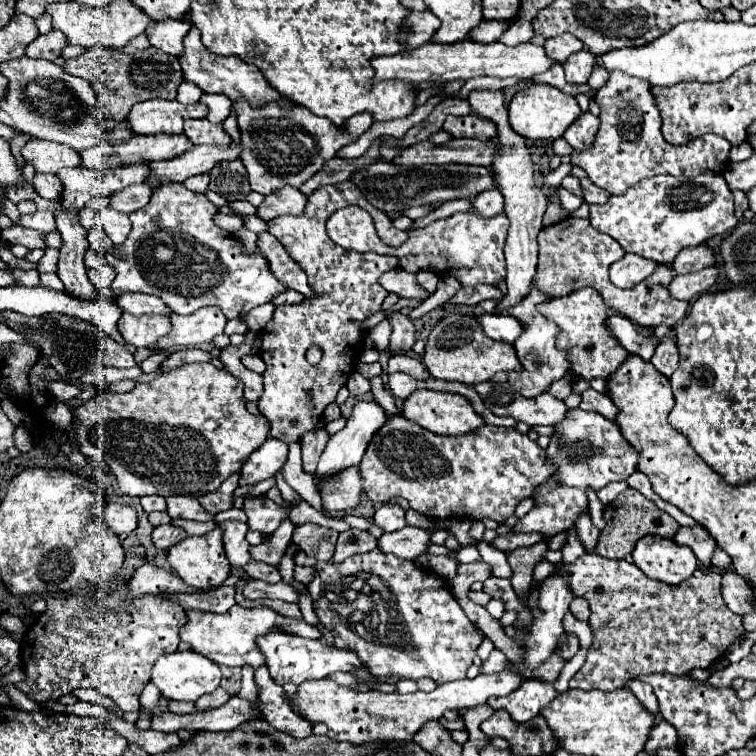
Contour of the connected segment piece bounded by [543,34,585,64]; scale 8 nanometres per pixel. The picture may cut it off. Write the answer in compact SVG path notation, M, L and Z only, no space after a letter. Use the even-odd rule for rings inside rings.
M561 34L557 38L549 38L543 48L545 48L545 52L549 52L549 56L553 56L557 62L563 64L573 52L579 52L585 46L573 34Z

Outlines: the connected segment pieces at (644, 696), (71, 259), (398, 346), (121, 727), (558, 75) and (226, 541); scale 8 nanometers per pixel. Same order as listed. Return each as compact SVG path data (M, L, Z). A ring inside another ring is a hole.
M631 680L629 684L627 684L627 688L643 702L643 706L645 708L649 708L649 712L653 712L653 714L657 714L657 700L655 700L655 694L653 694L653 688L649 686L649 684L643 684L641 680Z
M61 206L61 212L57 212L55 220L57 230L61 232L63 238L57 276L65 284L65 292L87 300L99 296L99 292L93 288L91 280L85 274L87 268L83 264L83 254L89 248L89 244L87 244L87 230L79 222L79 212Z
M395 312L395 314L389 314L389 320L391 320L391 326L393 326L393 334L391 334L391 344L389 344L389 350L391 352L403 352L403 350L409 350L415 342L415 328L413 328L413 322Z
M111 712L107 726L113 728L115 732L119 732L123 738L127 738L129 744L137 744L139 748L143 748L147 754L159 754L159 752L165 752L165 750L181 744L181 738L177 734L161 734L151 728L139 730L135 724L125 722L123 718L115 716L113 712Z
M553 64L553 68L551 68L549 72L543 72L541 76L535 76L533 84L551 84L551 86L555 86L555 88L567 92L567 94L573 94L573 96L579 94L579 92L595 94L595 90L589 88L587 84L583 84L583 86L571 86L571 84L567 84L565 74L563 74L563 66L561 66L561 64Z
M235 520L221 522L219 526L223 528L223 546L231 566L245 566L251 560L249 542L245 540L245 532L249 530L249 526Z

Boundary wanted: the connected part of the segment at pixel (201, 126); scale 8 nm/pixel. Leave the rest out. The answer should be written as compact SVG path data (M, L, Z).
M185 120L185 132L183 132L191 144L231 144L231 138L225 134L221 124L211 124L209 120Z

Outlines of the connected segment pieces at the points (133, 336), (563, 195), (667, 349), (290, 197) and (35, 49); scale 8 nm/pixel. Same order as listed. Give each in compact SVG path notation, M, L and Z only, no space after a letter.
M125 312L117 326L127 344L149 348L149 344L153 344L161 336L169 334L171 320L167 316L155 316L155 314L133 316L133 314Z
M559 188L559 200L561 200L563 208L565 208L565 210L569 210L569 214L573 214L573 212L583 204L583 200L581 200L581 198L573 196L573 194L571 194L571 192L567 192L565 188Z
M663 338L661 344L655 348L655 354L651 358L651 364L667 378L671 378L671 374L677 370L679 366L679 352L677 346L671 338Z
M285 186L275 194L265 196L265 200L257 206L257 216L265 222L283 216L283 214L301 214L305 208L307 196L303 196L297 188Z
M49 32L45 36L37 36L29 48L27 48L27 56L29 58L45 58L45 60L55 60L61 50L67 46L67 40L65 40L65 34L63 32Z

